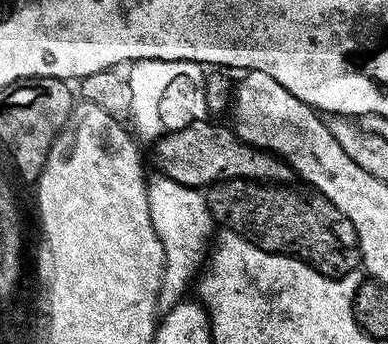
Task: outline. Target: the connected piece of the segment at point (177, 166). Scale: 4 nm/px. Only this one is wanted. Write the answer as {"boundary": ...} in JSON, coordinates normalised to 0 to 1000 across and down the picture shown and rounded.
{"boundary":[[[544,349],[505,352],[461,381],[423,387],[397,416],[399,485],[407,503],[482,544],[534,547],[590,517],[631,517],[655,529],[729,535],[755,497],[727,459],[691,436],[660,436],[606,392],[593,363],[552,366]]]}

